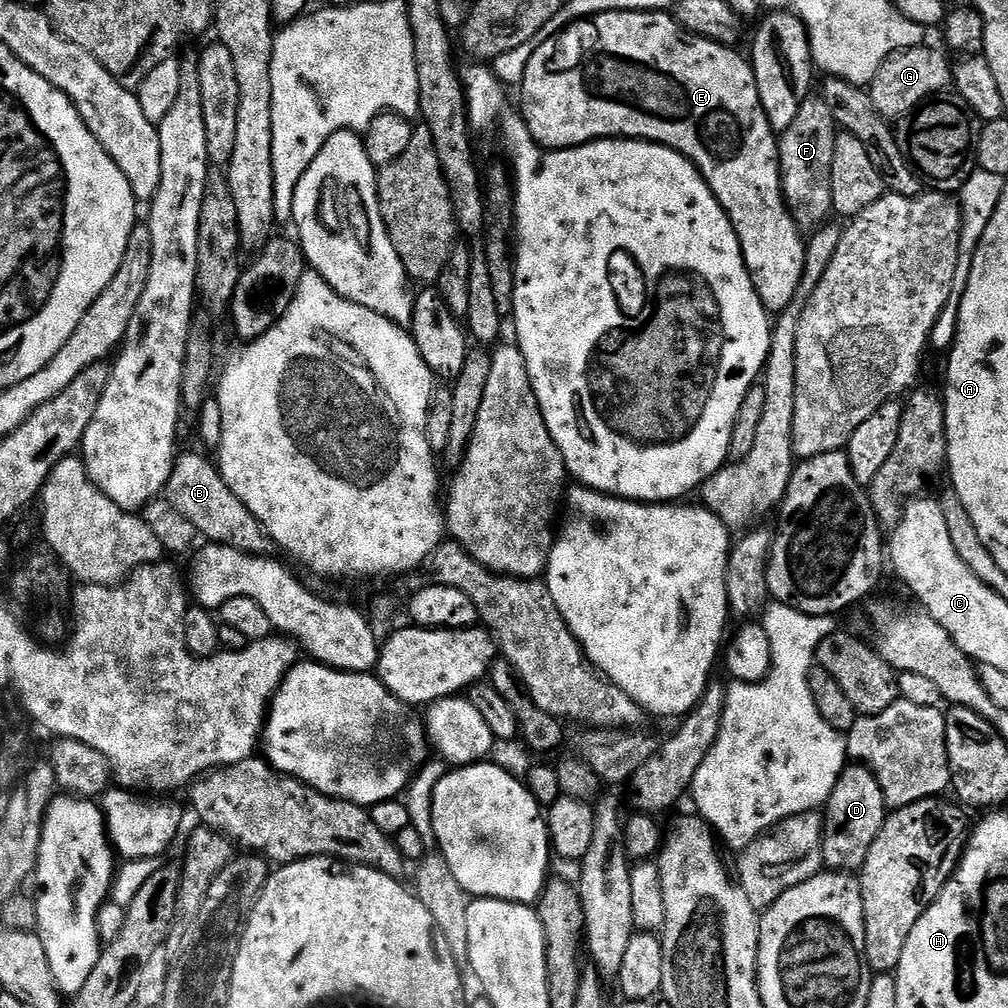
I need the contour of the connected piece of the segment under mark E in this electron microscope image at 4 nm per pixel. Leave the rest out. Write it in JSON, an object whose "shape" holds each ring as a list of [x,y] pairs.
{"shape":[[[667,11],[662,12],[603,12],[601,16],[589,16],[586,20],[577,20],[568,25],[563,32],[553,36],[551,40],[538,46],[538,54],[530,58],[526,66],[526,74],[522,91],[524,91],[524,109],[522,115],[533,140],[545,150],[575,148],[581,144],[590,144],[593,140],[609,138],[631,138],[633,140],[650,140],[653,144],[664,144],[676,152],[682,153],[700,172],[700,176],[710,186],[716,201],[730,218],[736,236],[740,239],[740,252],[744,256],[744,265],[748,268],[750,278],[754,282],[754,290],[769,313],[779,314],[790,306],[796,297],[796,291],[804,273],[805,237],[800,237],[793,213],[790,211],[780,186],[780,149],[777,133],[773,132],[766,114],[762,110],[762,102],[758,98],[756,79],[752,73],[752,65],[736,53],[735,47],[718,44],[715,40],[707,40],[705,36],[682,34],[682,29]]]}

